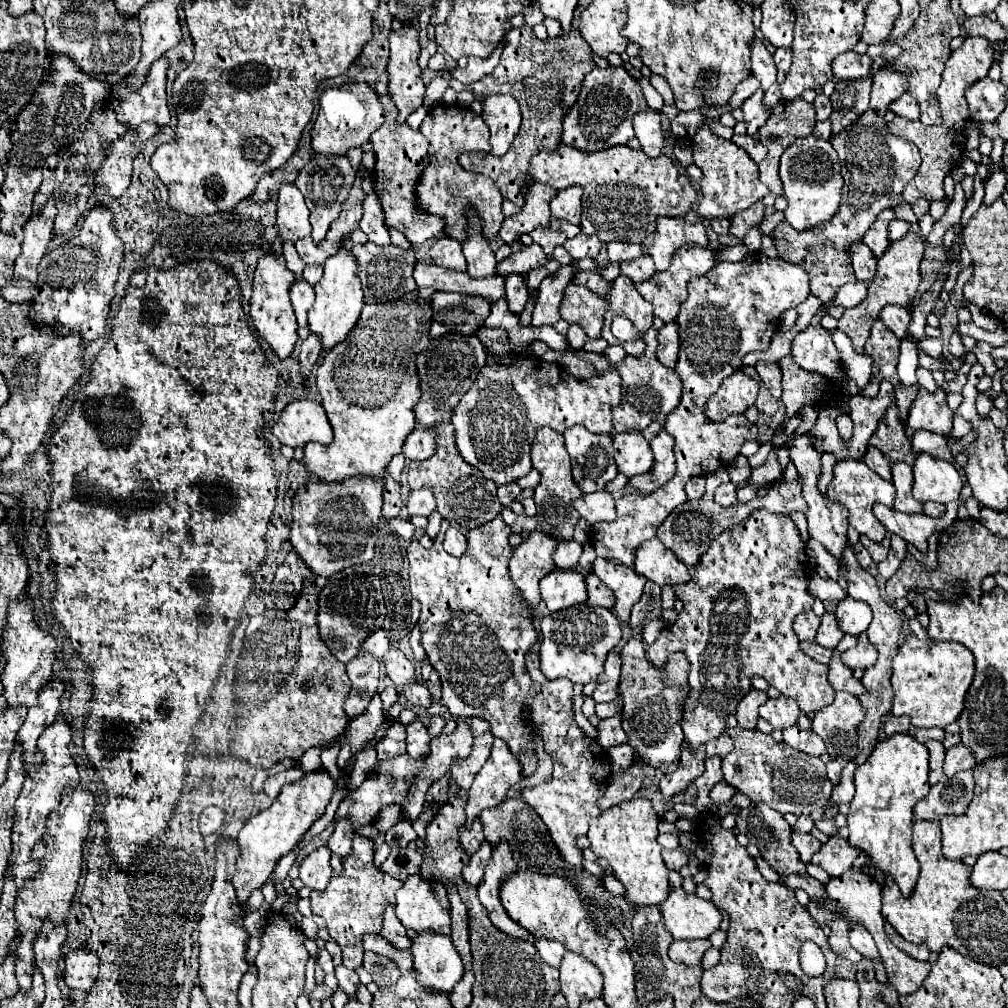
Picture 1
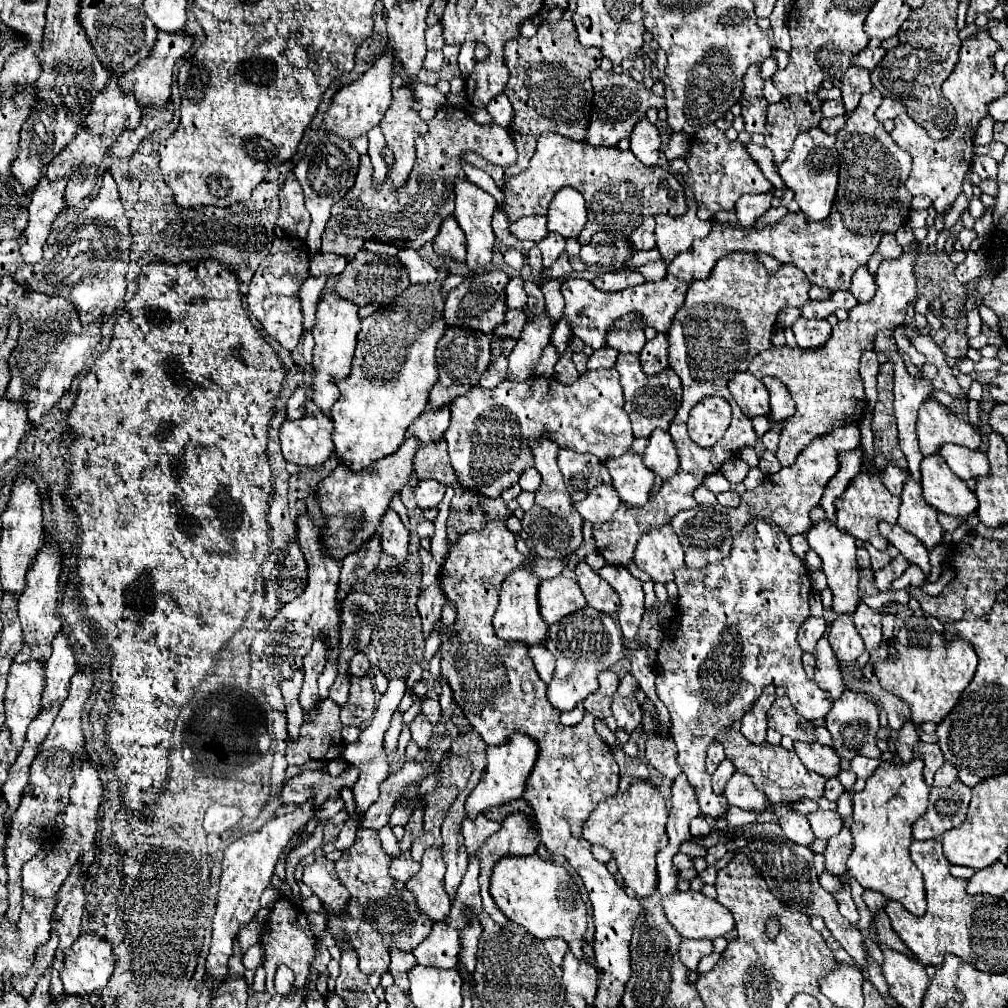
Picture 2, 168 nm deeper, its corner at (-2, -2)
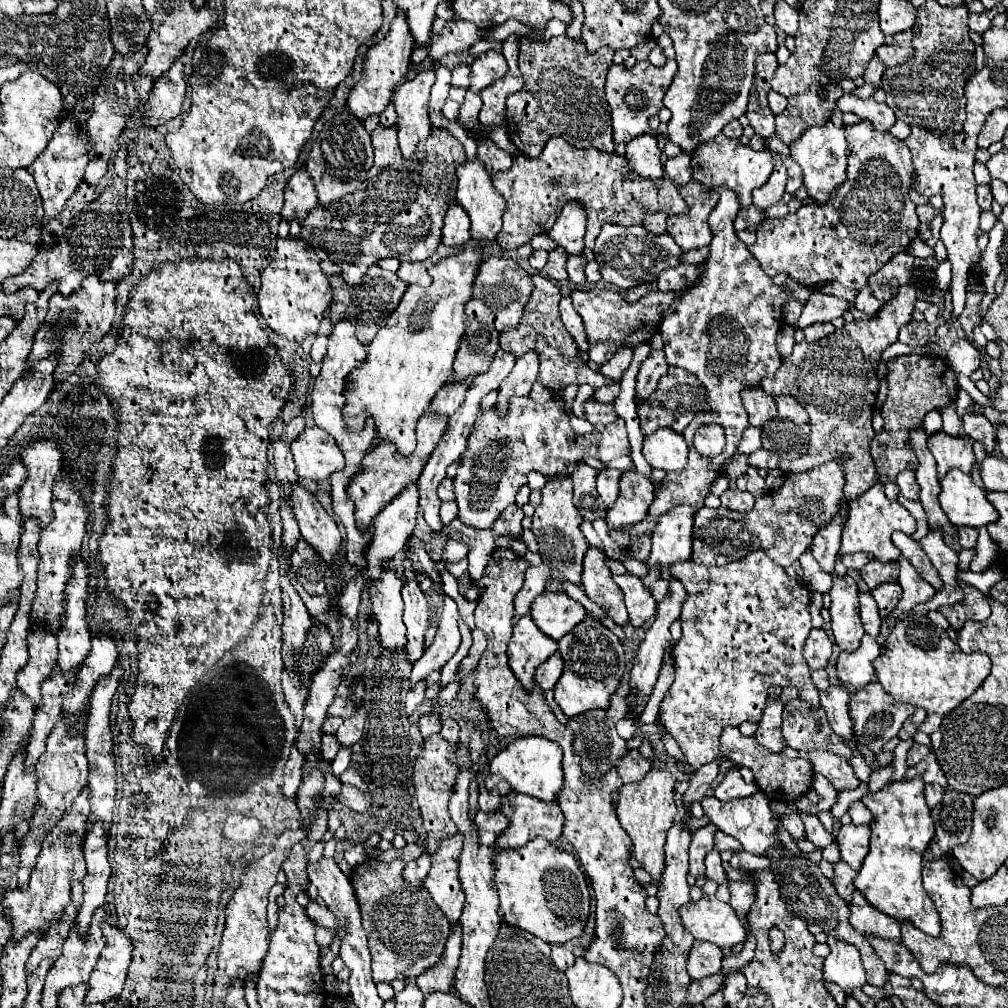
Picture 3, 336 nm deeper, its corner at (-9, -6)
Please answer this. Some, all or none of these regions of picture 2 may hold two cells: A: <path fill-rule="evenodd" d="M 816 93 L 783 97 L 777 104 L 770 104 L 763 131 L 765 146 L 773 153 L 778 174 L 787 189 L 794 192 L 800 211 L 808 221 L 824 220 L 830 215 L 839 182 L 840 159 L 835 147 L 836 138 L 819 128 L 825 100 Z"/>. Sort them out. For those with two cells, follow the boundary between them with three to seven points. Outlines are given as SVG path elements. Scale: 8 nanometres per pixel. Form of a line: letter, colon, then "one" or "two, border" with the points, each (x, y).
A: two, border (818, 127), (813, 126), (802, 131), (795, 138), (787, 155), (778, 165)

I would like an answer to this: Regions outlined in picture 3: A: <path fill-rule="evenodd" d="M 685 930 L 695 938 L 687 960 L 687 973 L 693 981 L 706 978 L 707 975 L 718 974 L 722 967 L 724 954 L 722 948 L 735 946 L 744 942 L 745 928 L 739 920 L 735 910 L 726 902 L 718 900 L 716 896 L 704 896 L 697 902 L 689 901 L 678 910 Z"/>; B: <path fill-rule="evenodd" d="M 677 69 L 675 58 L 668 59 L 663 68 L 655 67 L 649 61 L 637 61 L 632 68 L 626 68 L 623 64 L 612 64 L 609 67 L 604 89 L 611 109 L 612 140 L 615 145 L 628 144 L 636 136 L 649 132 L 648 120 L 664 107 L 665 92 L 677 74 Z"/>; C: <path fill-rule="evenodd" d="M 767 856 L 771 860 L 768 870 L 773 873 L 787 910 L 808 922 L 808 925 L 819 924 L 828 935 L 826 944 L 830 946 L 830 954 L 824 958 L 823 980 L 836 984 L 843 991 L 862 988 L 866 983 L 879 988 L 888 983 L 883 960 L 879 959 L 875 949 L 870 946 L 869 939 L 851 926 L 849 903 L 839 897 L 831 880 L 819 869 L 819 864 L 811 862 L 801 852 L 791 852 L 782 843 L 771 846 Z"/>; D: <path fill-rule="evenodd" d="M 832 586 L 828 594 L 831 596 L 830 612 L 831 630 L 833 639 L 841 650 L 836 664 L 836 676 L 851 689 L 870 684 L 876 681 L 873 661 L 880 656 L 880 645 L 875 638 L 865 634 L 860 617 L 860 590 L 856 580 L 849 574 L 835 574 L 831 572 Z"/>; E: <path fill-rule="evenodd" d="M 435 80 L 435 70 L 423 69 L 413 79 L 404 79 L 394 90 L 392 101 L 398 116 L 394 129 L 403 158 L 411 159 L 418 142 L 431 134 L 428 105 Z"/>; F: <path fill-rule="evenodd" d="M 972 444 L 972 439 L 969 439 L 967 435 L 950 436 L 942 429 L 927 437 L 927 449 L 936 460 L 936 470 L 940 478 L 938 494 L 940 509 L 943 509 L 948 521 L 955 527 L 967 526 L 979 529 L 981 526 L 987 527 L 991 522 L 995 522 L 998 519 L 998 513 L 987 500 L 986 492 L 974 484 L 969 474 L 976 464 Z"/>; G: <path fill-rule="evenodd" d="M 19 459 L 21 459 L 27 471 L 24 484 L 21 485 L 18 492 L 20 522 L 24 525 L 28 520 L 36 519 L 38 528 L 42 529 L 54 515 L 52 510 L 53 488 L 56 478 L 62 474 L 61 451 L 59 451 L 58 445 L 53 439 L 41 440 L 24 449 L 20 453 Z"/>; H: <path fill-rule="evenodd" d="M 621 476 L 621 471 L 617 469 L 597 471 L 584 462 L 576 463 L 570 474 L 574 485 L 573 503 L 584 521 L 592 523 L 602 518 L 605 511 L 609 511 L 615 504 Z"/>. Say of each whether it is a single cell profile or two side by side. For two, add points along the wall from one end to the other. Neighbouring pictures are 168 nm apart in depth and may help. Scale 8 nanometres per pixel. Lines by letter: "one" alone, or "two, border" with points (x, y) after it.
A: two, border (696, 941), (711, 941), (721, 948)
B: one
C: two, border (828, 936), (850, 942), (856, 947), (865, 972), (866, 982)
D: two, border (865, 634), (854, 650), (841, 651)
E: one
F: two, border (968, 473), (958, 468), (951, 468), (940, 479)
G: one
H: two, border (598, 471), (595, 479), (595, 488), (605, 510)

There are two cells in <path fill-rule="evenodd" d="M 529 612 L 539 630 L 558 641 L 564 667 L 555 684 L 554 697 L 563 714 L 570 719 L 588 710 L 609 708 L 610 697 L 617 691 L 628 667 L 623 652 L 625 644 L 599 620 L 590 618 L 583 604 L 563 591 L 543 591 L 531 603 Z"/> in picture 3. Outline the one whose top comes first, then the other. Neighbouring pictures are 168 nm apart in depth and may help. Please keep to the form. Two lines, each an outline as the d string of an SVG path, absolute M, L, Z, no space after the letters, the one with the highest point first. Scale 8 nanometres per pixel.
M543 591L531 603L529 612L539 630L556 641L588 616L585 606L563 591Z
M589 615L576 624L568 634L558 640L564 667L561 677L554 687L555 702L566 717L574 718L588 710L606 709L610 706L610 697L621 682L621 676L628 667L625 665L625 644L595 618Z

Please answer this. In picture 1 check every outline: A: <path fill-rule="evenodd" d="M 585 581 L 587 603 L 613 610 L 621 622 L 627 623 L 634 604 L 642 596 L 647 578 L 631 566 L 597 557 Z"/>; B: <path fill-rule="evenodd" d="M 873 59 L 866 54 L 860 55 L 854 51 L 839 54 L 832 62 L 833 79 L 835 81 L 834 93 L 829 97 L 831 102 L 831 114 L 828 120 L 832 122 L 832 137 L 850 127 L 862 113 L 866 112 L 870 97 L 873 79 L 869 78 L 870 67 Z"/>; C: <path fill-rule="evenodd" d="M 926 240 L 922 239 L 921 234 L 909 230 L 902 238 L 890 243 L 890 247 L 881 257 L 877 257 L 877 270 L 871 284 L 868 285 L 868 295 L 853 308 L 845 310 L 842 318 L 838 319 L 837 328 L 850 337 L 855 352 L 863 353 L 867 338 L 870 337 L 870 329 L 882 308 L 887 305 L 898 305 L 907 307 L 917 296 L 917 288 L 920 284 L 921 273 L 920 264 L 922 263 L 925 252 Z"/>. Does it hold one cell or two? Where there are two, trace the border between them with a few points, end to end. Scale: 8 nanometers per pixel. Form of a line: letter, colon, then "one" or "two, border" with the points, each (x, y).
A: two, border (590, 572), (613, 593), (613, 609)
B: two, border (868, 77), (851, 79), (834, 80)
C: one

